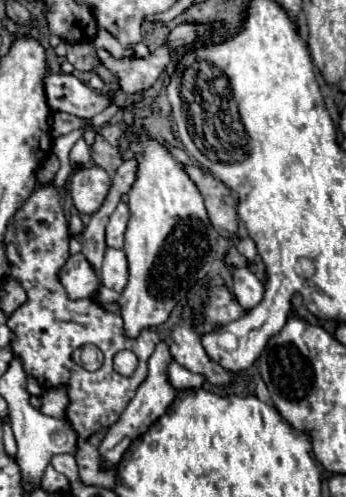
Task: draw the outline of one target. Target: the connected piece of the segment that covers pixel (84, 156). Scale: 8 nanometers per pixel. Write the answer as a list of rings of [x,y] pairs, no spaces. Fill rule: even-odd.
[[[80,138],[71,148],[71,164],[75,166],[87,166],[91,161],[90,147]]]

